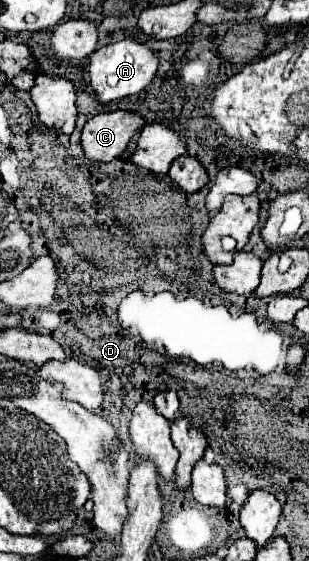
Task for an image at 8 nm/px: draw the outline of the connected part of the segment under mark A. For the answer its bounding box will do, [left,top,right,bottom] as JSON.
[89,38,157,102]

